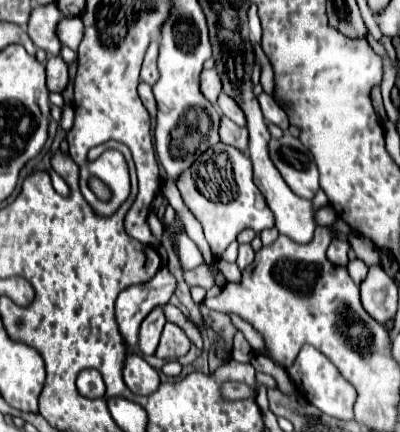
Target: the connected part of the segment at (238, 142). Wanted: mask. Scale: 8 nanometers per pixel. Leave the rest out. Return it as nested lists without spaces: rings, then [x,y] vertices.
[[[220,116],[220,142],[230,144],[242,152],[246,152],[246,144],[248,144],[248,136],[246,136],[246,128],[236,126],[232,120],[228,120],[226,116]]]

